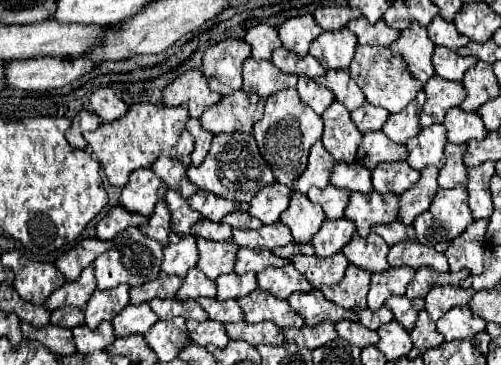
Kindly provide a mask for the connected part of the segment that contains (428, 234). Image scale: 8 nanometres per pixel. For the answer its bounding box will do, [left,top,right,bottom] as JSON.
[413,188,473,252]

